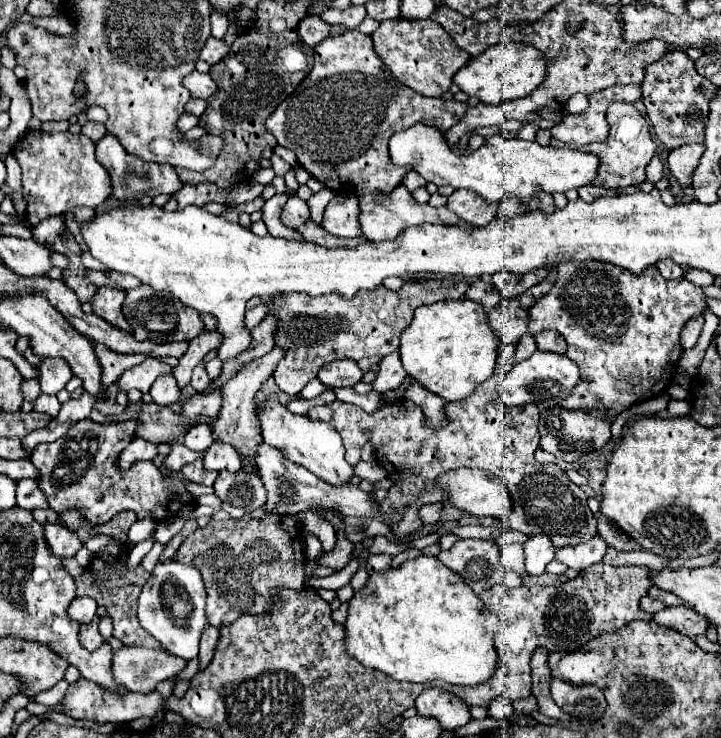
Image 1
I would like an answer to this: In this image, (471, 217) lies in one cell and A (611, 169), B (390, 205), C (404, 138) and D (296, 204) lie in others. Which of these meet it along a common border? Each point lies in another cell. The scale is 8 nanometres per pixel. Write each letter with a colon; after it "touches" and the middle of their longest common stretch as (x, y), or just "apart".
A: apart
B: touches (458, 217)
C: touches (476, 194)
D: apart

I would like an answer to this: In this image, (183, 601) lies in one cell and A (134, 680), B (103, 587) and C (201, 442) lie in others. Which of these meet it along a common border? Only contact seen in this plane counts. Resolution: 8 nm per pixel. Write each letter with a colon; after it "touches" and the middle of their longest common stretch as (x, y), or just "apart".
A: touches (175, 655)
B: touches (138, 619)
C: apart

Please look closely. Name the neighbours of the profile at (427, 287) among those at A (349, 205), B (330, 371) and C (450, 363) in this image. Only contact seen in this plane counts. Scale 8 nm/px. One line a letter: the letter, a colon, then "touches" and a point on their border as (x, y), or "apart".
A: apart
B: touches (334, 361)
C: touches (417, 308)

